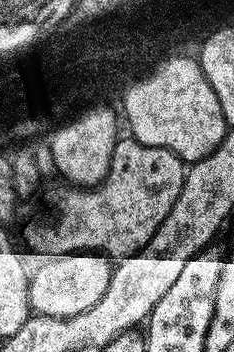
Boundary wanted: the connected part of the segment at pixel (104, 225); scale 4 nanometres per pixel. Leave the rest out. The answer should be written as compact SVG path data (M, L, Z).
M120 139L115 143L109 171L103 180L91 188L63 187L67 189L53 190L47 197L48 203L51 204L47 209L47 217L33 222L27 237L33 248L48 249L47 253L51 255L98 251L111 259L129 257L147 246L157 227L161 227L165 215L169 215L183 186L184 172L184 162L168 149L142 145L134 139Z

